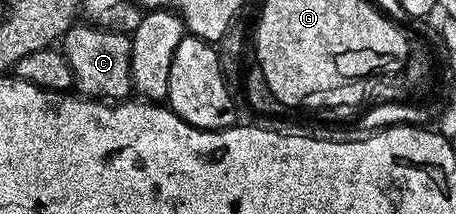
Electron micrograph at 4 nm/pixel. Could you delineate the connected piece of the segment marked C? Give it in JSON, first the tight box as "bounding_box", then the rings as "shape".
{"bounding_box":[61,25,132,101],"shape":[[[73,25],[62,36],[61,50],[71,70],[74,90],[80,96],[100,101],[123,101],[132,94],[131,40],[127,35],[88,25]]]}

